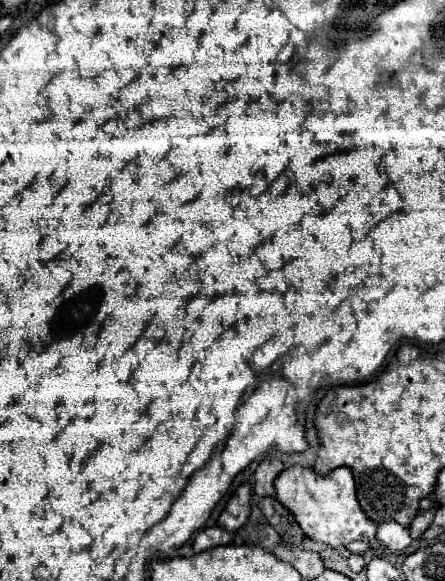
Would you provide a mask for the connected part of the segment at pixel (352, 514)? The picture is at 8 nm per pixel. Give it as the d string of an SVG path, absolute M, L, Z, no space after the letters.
M288 467L278 475L274 481L276 485L276 499L286 505L296 521L300 523L302 531L320 543L328 543L332 547L346 547L352 541L374 541L376 527L366 519L358 499L356 499L356 485L352 471L348 467L336 467L328 475L318 475L314 469L308 467Z

